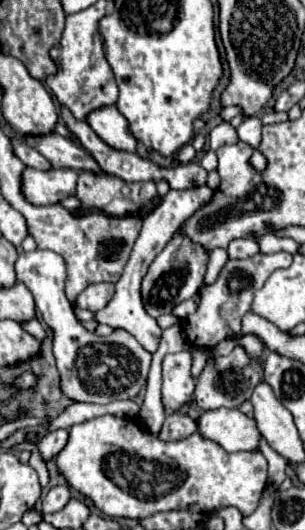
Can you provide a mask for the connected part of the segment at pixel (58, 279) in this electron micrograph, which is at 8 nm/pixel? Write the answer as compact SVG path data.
M22 251L16 259L16 277L32 291L36 309L52 329L52 353L60 373L60 391L70 401L106 405L118 399L134 399L146 385L150 353L128 333L114 331L108 337L90 333L76 317L72 303L64 295L66 263L54 251Z

